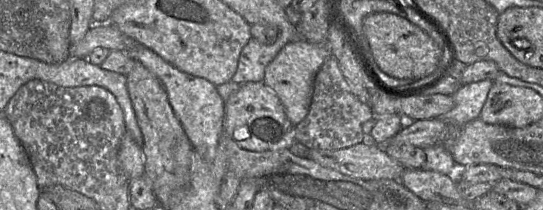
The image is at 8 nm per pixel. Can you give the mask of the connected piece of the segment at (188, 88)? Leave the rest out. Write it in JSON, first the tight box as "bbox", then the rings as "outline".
{"bbox":[128,44,241,163],"outline":[[[132,44],[128,53],[136,61],[145,66],[163,85],[167,93],[168,102],[185,130],[194,151],[208,163],[216,156],[216,148],[220,141],[224,123],[224,102],[239,90],[241,84],[230,81],[215,86],[211,82],[185,73],[157,55],[150,49]]]}

